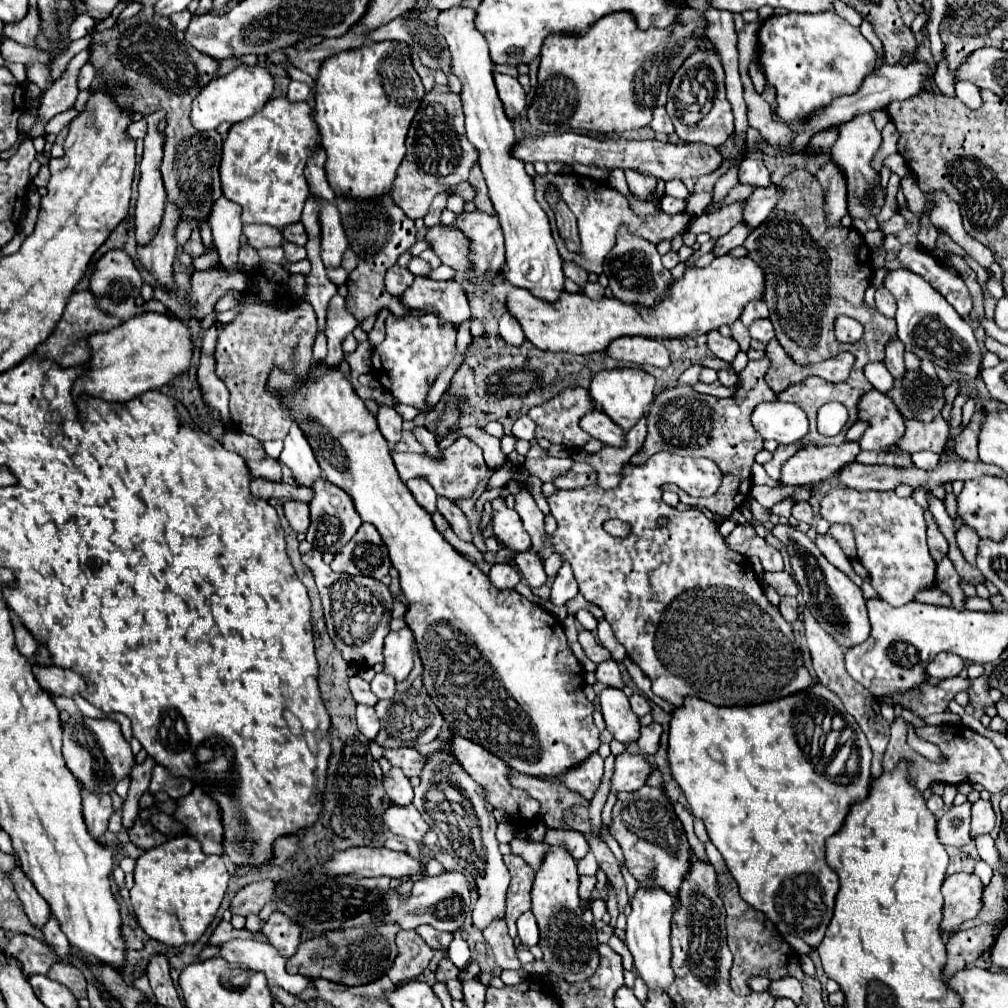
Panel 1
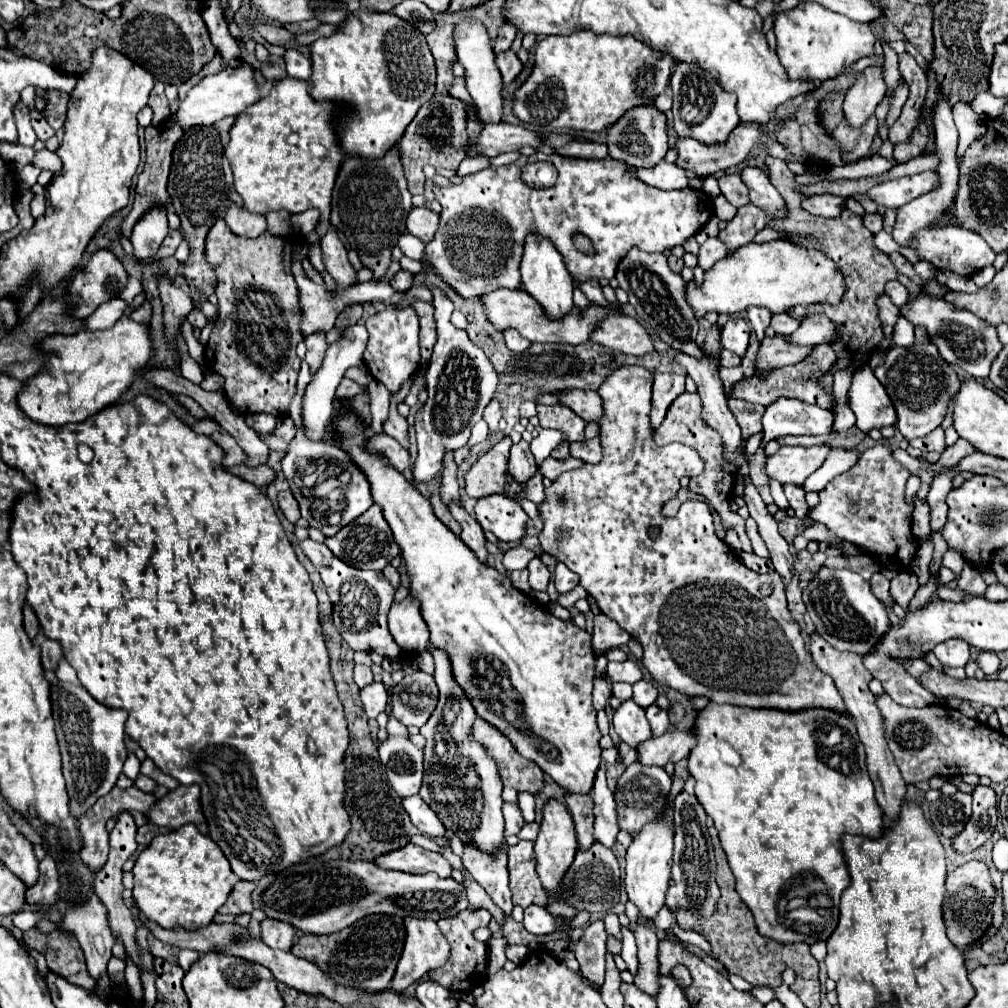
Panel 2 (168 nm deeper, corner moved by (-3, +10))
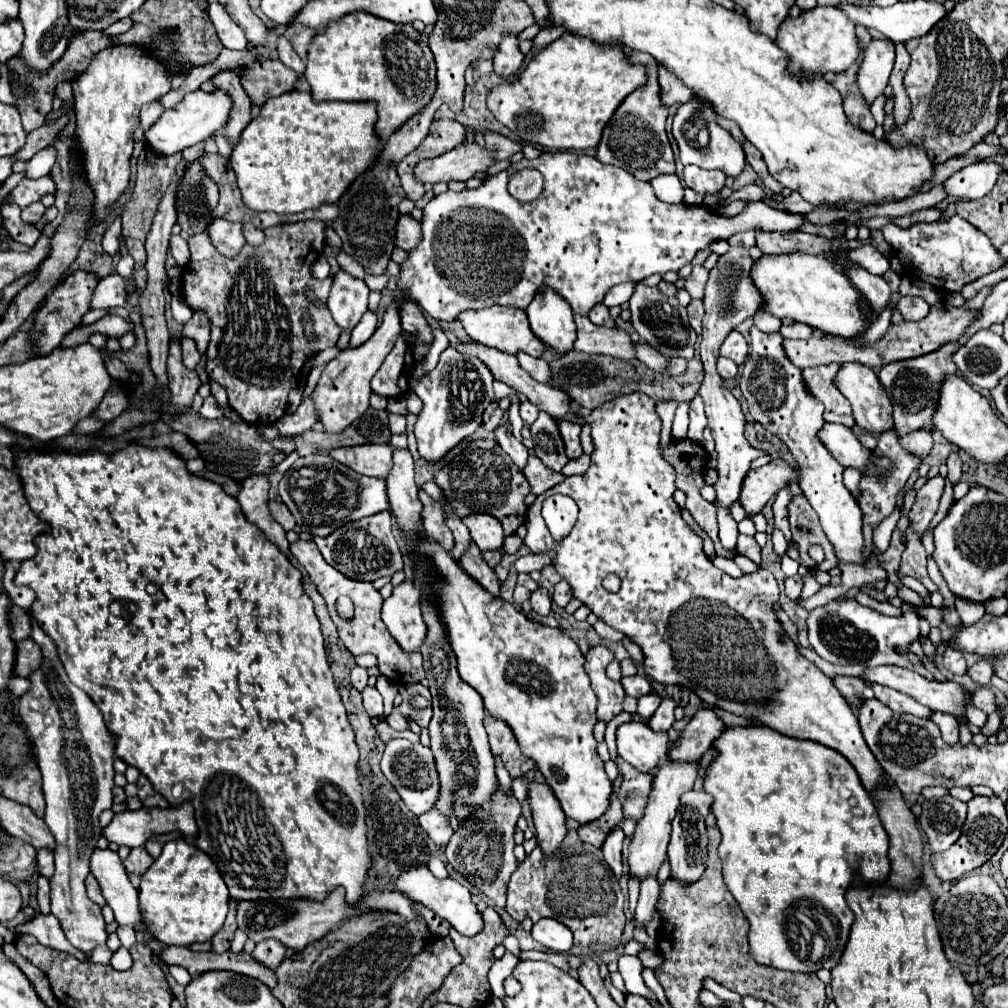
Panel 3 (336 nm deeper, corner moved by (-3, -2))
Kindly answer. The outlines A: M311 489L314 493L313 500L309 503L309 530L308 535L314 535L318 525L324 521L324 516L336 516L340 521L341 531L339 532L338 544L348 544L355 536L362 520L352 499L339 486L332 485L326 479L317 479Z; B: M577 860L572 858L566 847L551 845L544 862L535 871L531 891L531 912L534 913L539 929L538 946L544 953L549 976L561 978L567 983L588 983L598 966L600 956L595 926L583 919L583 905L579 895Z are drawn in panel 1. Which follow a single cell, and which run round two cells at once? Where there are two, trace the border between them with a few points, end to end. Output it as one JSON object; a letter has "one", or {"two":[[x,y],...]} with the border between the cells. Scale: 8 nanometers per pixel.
{"A":"one","B":"one"}

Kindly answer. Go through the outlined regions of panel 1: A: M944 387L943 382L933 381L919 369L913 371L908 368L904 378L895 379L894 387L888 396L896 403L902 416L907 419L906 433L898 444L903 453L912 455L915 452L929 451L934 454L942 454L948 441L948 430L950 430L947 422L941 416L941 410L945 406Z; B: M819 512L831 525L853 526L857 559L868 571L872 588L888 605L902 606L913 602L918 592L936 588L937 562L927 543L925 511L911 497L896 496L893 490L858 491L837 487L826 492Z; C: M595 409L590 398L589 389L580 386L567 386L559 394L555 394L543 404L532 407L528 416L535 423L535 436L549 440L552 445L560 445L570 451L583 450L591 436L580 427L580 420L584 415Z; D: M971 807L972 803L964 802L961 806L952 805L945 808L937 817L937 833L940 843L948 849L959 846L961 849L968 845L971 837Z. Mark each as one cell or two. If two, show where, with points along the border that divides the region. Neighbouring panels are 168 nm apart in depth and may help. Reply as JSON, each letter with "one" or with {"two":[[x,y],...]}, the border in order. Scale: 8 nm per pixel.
{"A":{"two":[[940,415],[937,414],[929,421],[914,418],[907,420]]},"B":"one","C":"one","D":"one"}

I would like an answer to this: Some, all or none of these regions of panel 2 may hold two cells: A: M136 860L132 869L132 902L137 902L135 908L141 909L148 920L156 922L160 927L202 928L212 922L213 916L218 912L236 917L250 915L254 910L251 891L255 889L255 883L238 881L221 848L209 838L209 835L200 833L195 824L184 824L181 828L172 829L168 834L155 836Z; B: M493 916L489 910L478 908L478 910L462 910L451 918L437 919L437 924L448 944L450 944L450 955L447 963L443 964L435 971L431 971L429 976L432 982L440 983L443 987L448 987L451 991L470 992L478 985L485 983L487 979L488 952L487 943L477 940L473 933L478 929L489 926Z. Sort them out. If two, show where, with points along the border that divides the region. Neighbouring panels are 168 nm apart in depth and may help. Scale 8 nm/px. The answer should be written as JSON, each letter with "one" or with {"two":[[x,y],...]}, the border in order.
{"A":{"two":[[237,880],[232,885],[229,895],[218,911]]},"B":"one"}

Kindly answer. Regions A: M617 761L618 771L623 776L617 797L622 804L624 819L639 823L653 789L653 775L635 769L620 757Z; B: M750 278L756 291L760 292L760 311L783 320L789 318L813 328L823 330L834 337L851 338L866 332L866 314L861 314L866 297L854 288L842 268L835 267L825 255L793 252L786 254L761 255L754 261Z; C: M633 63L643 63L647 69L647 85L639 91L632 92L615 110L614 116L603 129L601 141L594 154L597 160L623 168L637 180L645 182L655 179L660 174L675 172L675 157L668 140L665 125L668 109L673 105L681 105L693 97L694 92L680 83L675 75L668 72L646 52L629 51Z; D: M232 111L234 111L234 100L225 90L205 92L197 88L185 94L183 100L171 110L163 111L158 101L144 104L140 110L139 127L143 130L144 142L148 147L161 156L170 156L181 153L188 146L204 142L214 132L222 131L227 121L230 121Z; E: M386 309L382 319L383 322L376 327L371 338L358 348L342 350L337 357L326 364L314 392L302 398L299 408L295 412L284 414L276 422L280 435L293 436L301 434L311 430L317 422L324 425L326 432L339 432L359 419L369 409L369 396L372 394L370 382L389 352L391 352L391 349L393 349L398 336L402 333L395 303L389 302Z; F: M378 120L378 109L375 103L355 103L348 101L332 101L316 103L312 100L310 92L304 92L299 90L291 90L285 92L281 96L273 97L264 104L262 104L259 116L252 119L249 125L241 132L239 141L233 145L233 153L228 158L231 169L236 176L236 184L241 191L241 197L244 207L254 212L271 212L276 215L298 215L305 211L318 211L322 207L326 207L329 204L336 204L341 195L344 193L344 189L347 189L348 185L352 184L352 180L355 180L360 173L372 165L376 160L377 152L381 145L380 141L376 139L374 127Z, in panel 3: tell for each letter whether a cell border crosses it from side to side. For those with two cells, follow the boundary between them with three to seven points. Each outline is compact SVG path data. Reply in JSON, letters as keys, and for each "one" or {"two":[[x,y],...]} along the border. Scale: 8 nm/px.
{"A":"one","B":"one","C":{"two":[[658,64],[657,83],[659,86],[659,98],[668,108]]},"D":{"two":[[164,111],[153,123],[144,133]]},"E":{"two":[[312,394],[316,408],[320,421]]},"F":"one"}

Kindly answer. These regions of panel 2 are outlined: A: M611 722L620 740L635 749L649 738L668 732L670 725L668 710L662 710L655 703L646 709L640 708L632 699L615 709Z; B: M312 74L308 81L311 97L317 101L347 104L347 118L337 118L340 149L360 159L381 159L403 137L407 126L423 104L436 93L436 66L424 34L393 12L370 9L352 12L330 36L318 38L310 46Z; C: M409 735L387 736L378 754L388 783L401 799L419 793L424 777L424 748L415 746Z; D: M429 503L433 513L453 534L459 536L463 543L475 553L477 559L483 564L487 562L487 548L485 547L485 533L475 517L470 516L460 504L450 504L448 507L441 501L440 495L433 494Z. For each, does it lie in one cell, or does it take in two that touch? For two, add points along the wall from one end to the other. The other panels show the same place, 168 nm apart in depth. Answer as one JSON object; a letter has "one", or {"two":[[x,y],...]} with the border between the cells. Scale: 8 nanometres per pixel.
{"A":{"two":[[646,709],[645,716],[652,736]]},"B":"one","C":"one","D":{"two":[[448,507],[450,514],[460,525],[461,531],[459,535]]}}

